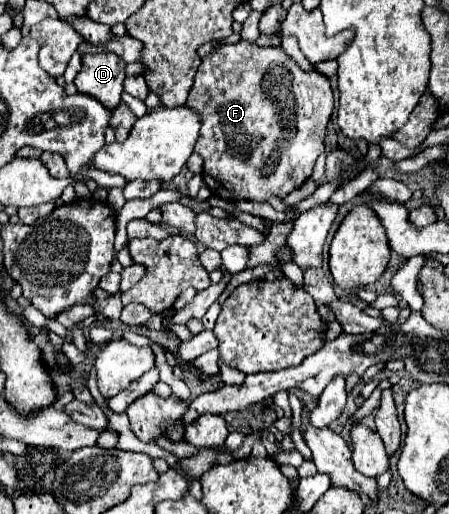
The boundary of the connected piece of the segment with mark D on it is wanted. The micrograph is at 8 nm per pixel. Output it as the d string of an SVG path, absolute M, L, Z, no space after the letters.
M112 52L84 54L82 68L74 80L78 92L98 98L106 108L114 110L124 92L126 62Z

